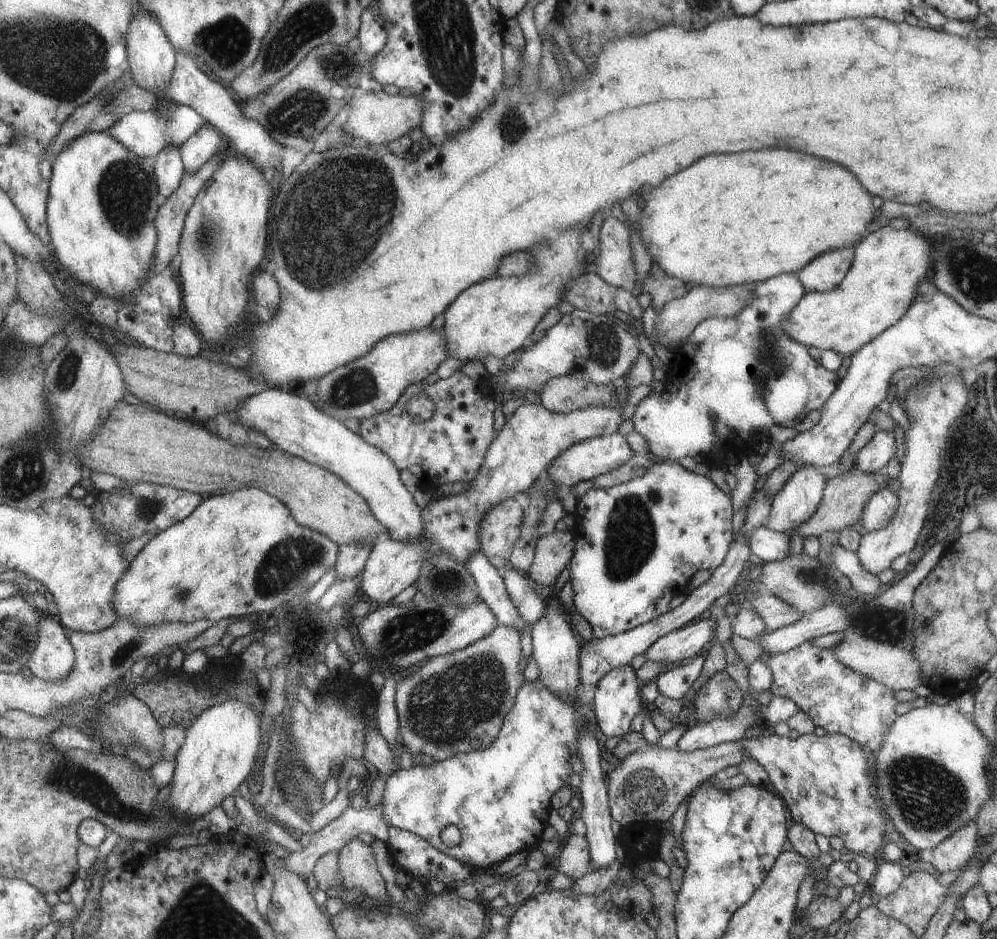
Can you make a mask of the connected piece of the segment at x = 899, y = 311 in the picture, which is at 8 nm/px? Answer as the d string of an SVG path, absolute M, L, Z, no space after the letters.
M889 225L880 228L856 246L856 258L845 279L832 291L806 291L788 319L782 322L782 328L794 341L806 347L816 347L823 352L832 350L840 357L850 357L903 318L916 300L920 278L926 276L928 266L930 246L926 240L922 246L922 238L910 230L894 229Z

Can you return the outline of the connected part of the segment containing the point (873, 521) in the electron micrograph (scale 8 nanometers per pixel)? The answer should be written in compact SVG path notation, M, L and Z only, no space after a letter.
M886 486L878 490L865 505L862 522L867 531L886 527L896 514L899 500L896 494Z

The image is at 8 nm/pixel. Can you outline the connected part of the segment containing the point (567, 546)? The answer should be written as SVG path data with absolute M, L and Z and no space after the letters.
M570 530L552 532L537 541L536 558L529 569L528 578L534 586L540 585L546 591L554 588L556 580L571 562L574 555L574 538Z

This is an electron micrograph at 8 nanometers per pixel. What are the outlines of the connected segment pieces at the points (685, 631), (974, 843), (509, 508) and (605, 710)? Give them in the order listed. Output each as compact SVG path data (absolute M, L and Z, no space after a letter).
M714 617L698 620L683 628L674 630L656 640L643 654L646 661L668 665L668 668L680 661L696 657L704 644L715 635Z
M975 818L933 849L932 865L941 873L964 869L974 858L981 839Z
M510 498L491 509L481 523L481 552L488 561L502 571L508 567L515 541L520 538L524 510Z
M620 665L612 669L597 684L593 712L596 713L597 728L606 738L624 736L630 731L630 723L637 713L644 710L637 685L636 671L631 665Z

